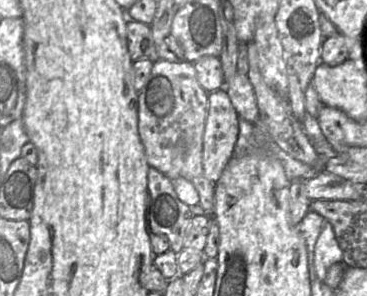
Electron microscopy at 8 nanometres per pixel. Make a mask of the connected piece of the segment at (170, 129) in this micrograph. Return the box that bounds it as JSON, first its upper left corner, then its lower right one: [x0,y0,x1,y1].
[138,59,216,217]

